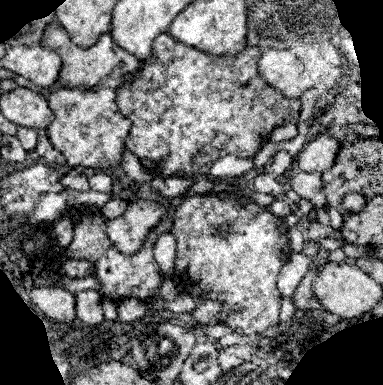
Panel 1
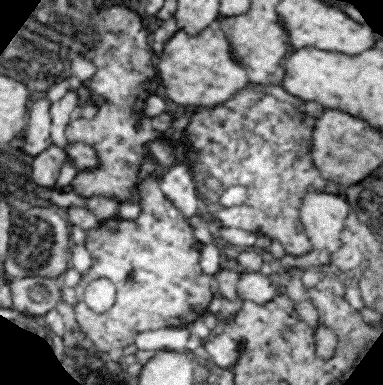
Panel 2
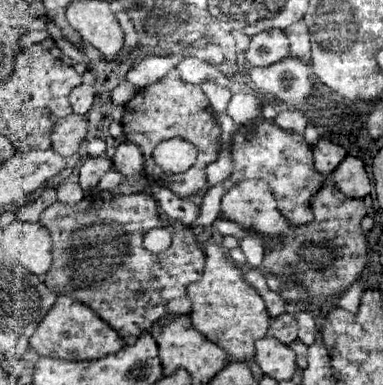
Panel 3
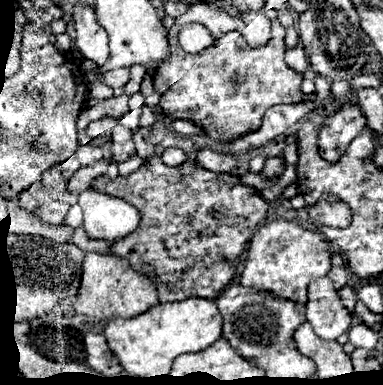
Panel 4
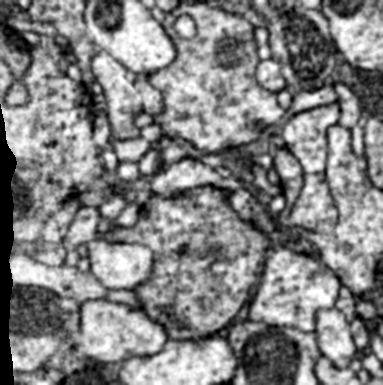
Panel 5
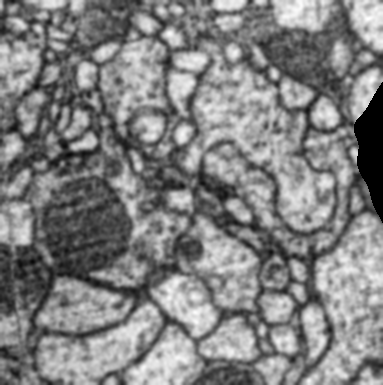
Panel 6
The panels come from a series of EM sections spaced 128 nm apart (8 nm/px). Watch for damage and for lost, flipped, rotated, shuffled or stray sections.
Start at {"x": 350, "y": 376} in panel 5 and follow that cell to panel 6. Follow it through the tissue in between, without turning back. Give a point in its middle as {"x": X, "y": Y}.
{"x": 235, "y": 340}

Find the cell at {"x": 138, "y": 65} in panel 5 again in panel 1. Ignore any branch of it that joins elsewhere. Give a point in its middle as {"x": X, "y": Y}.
{"x": 345, "y": 290}

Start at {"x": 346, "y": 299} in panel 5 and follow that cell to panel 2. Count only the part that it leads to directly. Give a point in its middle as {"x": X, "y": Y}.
{"x": 161, "y": 35}

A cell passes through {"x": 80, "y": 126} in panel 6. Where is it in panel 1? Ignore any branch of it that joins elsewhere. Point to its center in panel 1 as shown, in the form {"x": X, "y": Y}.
{"x": 282, "y": 160}

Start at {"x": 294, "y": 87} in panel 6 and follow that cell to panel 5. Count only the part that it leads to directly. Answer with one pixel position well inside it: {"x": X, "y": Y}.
{"x": 350, "y": 106}

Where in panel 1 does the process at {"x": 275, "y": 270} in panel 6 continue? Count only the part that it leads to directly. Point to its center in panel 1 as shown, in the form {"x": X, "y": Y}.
{"x": 27, "y": 138}

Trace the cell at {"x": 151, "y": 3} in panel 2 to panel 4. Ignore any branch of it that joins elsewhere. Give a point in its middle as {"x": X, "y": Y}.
{"x": 370, "y": 293}

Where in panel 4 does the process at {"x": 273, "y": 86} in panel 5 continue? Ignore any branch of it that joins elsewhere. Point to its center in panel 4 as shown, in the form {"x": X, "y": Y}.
{"x": 296, "y": 58}

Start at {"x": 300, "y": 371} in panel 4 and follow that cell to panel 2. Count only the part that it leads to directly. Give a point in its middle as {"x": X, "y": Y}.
{"x": 258, "y": 41}

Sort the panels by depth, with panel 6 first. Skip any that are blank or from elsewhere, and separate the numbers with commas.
6, 3, 1, 2, 4, 5

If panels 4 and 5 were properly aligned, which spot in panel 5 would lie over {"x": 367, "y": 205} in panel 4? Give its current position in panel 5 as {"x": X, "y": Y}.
{"x": 345, "y": 207}

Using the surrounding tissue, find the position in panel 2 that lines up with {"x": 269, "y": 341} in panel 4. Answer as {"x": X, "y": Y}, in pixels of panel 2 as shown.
{"x": 260, "y": 11}

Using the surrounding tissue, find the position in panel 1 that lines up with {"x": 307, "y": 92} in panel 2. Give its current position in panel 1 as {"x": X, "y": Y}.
{"x": 148, "y": 37}

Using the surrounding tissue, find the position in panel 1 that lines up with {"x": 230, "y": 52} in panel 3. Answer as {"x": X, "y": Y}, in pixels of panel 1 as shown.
{"x": 232, "y": 344}

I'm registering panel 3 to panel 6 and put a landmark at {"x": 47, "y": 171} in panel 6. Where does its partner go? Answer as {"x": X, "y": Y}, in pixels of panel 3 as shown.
{"x": 64, "y": 193}

